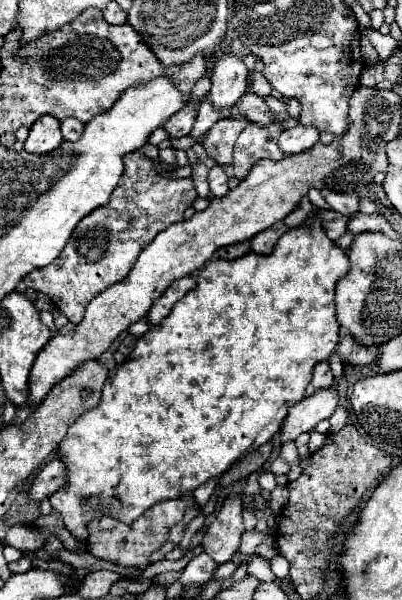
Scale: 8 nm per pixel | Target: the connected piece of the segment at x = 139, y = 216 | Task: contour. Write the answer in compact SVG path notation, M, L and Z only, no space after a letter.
M139 150L125 156L125 168L109 204L93 210L77 224L71 240L61 256L49 266L35 268L23 282L27 288L47 294L55 306L77 324L83 318L87 302L107 286L121 282L141 250L167 226L181 222L183 212L197 200L197 190L191 178L167 178L155 172L149 158Z

